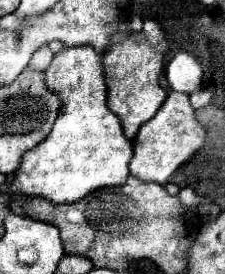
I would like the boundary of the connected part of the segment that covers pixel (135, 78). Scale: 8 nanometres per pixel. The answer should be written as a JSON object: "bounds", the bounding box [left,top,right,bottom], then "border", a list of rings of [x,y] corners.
{"bounds":[103,32,169,140],"border":[[[131,32],[123,42],[111,46],[105,52],[103,64],[105,64],[105,78],[109,88],[107,104],[121,118],[125,136],[129,140],[137,136],[137,130],[155,116],[155,112],[161,108],[163,100],[167,98],[167,90],[161,88],[159,84],[159,78],[163,76],[167,48],[169,48],[167,40],[163,40],[159,46],[151,46],[145,36]]]}

